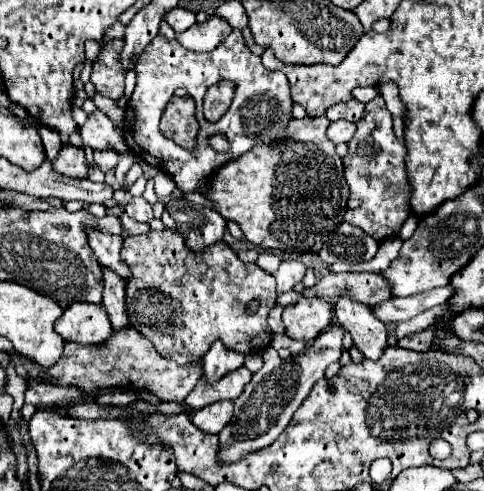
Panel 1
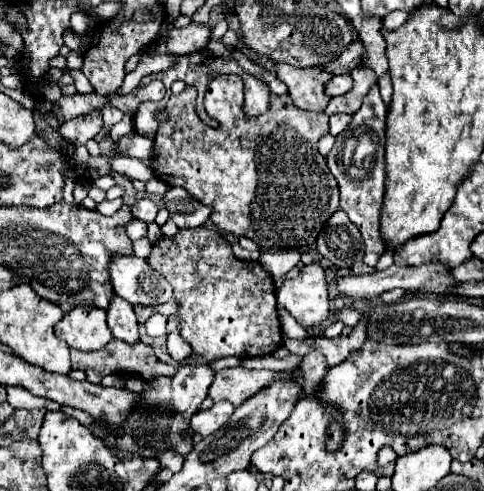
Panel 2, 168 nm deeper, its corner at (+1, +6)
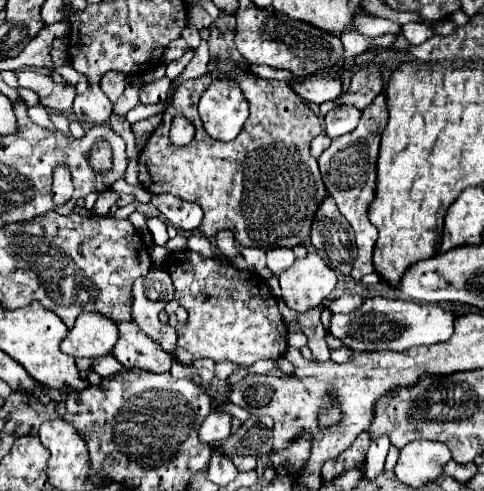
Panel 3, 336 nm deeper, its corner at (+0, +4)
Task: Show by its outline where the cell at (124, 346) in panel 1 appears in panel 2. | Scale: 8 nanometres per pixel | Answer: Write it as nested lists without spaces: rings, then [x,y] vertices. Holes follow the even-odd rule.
[[[113,338],[107,346],[103,346],[103,350],[95,350],[91,354],[83,354],[81,350],[71,350],[71,366],[73,366],[73,370],[83,370],[87,374],[87,380],[93,384],[99,384],[107,374],[137,374],[145,382],[151,382],[157,376],[175,374],[175,368],[163,364],[155,356],[155,352],[149,346],[145,346],[143,342],[135,342],[135,346],[131,346],[129,342],[119,342],[117,338]]]

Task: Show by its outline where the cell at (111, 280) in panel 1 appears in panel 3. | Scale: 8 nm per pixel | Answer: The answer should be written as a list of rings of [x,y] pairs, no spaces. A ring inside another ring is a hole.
[[[120,322],[118,330],[120,338],[112,350],[112,356],[120,364],[156,374],[170,370],[172,358],[160,350],[160,346],[150,336],[144,336],[136,322]]]

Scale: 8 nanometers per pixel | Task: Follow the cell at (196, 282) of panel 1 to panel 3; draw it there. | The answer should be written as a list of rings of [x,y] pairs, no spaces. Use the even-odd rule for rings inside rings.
[[[174,252],[168,260],[168,270],[176,286],[172,306],[168,306],[170,322],[178,324],[178,348],[176,358],[182,364],[190,364],[196,358],[210,358],[214,362],[234,362],[238,366],[250,366],[256,360],[278,360],[286,352],[286,324],[278,312],[278,304],[270,294],[270,288],[256,272],[242,272],[230,264],[214,262],[198,252]],[[244,286],[250,290],[244,294]],[[182,306],[188,312],[186,324],[180,324],[174,316],[174,308]],[[172,308],[172,310],[170,310]]]

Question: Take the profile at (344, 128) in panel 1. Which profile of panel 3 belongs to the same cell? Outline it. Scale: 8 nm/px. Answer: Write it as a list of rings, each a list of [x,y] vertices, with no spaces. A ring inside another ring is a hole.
[[[342,106],[342,108],[334,108],[324,116],[324,126],[326,126],[326,134],[330,138],[338,138],[344,136],[348,132],[352,132],[358,122],[360,122],[362,110],[360,108],[352,108],[352,106]]]

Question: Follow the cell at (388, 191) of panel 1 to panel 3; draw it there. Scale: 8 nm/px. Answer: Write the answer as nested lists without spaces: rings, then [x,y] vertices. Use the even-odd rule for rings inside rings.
[[[380,94],[368,108],[364,108],[358,128],[346,136],[334,138],[332,144],[318,158],[324,186],[326,186],[328,194],[336,200],[340,214],[350,222],[350,226],[354,228],[354,234],[356,234],[358,254],[356,254],[356,262],[354,262],[354,268],[350,274],[354,280],[360,280],[364,274],[374,272],[372,250],[374,250],[374,242],[378,238],[378,230],[368,220],[368,206],[372,202],[372,194],[374,194],[374,186],[376,186],[376,158],[378,158],[378,148],[380,148],[380,134],[382,134],[386,122],[388,122],[386,94]]]

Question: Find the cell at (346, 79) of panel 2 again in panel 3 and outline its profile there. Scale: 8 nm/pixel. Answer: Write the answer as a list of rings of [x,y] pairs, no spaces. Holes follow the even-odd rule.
[[[308,76],[302,82],[292,84],[292,90],[296,90],[304,100],[322,104],[328,100],[336,100],[342,92],[342,82],[338,78],[320,78],[320,76]]]

